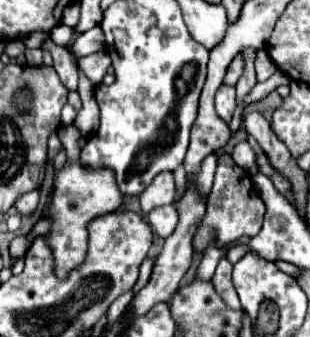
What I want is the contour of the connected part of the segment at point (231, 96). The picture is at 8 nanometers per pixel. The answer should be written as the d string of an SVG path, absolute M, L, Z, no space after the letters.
M221 86L217 96L215 96L215 110L219 114L219 118L229 124L231 118L233 118L233 112L235 112L235 88L231 86Z

